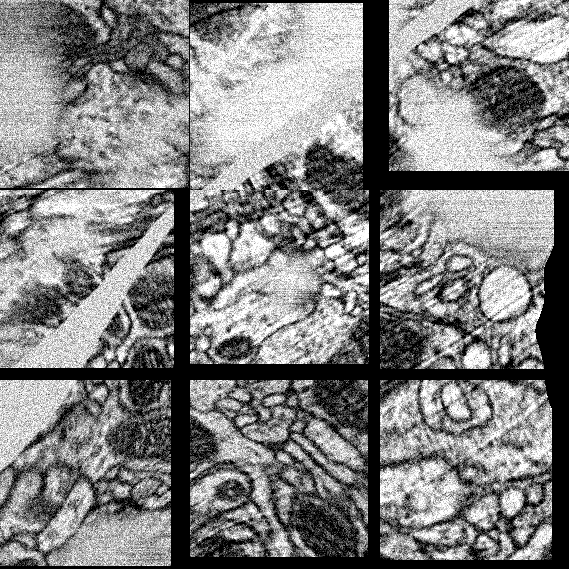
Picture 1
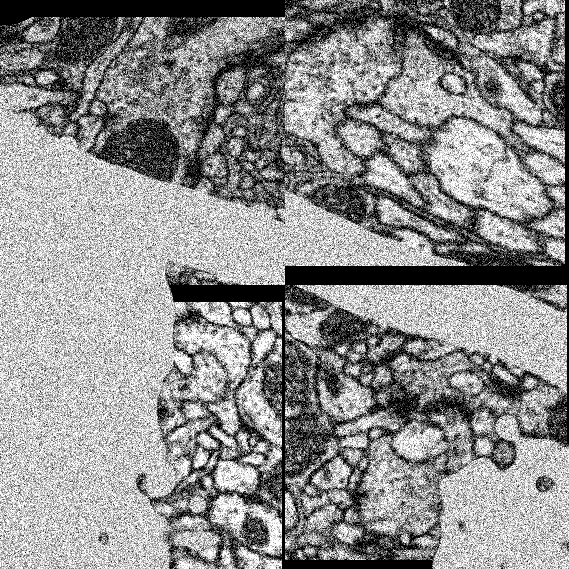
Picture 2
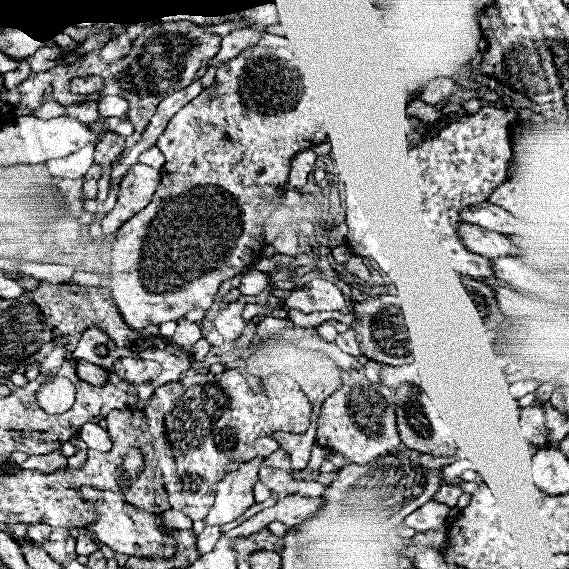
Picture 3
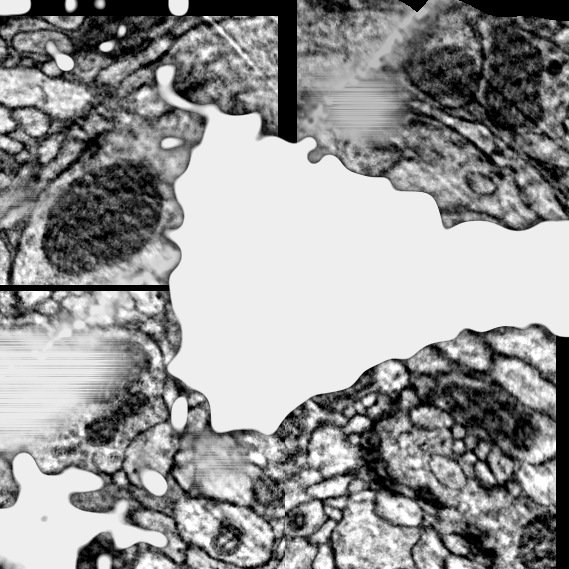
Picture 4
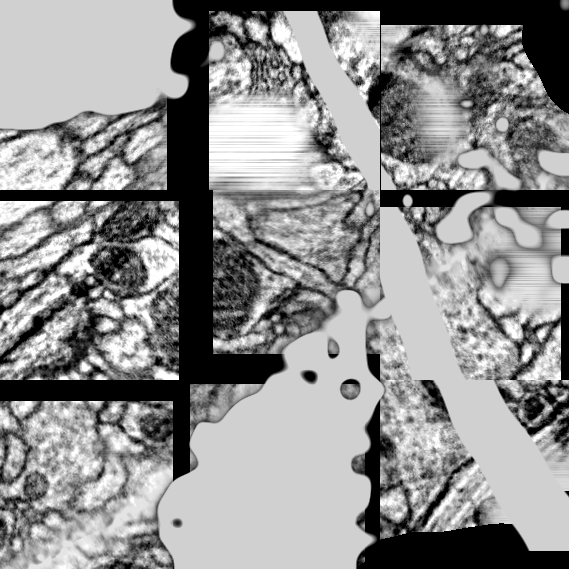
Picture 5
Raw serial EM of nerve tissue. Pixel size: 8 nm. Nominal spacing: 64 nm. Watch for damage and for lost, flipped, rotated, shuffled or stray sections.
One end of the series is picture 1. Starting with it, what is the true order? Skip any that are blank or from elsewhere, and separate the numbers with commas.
1, 3, 2, 4, 5

